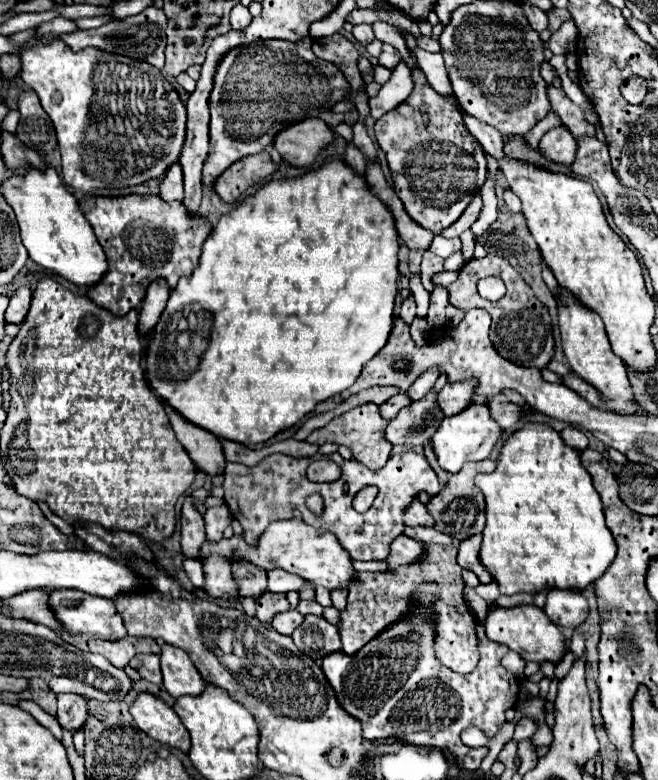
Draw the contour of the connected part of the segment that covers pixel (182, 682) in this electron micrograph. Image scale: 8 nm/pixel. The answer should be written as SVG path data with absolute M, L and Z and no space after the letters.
M171 644L161 646L161 670L163 670L163 686L173 696L179 698L183 694L201 694L203 692L203 678L193 666L187 652L175 648Z

